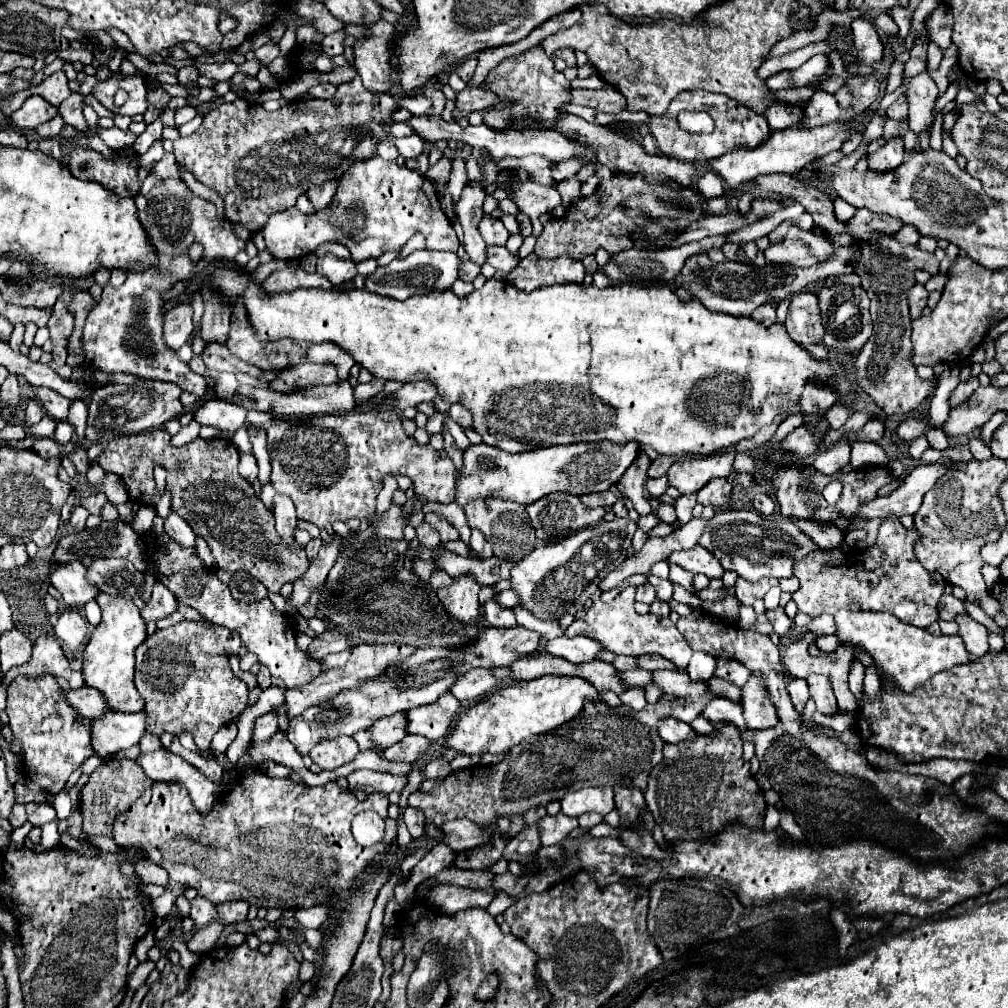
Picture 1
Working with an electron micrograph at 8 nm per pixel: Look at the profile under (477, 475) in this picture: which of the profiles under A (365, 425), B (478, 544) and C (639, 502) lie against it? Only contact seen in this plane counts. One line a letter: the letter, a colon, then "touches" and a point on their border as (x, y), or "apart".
A: touches (455, 486)
B: apart
C: touches (626, 469)

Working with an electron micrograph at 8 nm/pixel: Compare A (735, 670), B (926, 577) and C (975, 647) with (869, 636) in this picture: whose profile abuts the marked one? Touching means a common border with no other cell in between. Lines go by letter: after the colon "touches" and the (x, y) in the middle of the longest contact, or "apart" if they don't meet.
A: apart
B: touches (883, 610)
C: touches (963, 643)

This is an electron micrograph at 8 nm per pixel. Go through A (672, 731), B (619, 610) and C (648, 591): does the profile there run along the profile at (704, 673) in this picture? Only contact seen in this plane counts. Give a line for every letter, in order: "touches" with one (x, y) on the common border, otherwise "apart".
A: apart
B: touches (689, 661)
C: apart

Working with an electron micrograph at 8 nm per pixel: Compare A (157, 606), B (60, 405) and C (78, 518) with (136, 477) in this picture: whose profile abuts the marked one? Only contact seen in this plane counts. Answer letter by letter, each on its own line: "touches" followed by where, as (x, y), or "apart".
A: apart
B: apart
C: apart

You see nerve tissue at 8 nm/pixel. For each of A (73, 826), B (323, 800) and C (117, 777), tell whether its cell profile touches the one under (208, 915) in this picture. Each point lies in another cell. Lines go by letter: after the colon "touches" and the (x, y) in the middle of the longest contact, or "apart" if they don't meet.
A: apart
B: touches (207, 898)
C: apart

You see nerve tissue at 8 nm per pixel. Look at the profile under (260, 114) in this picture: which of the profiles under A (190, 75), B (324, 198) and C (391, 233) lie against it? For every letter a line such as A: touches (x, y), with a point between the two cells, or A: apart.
A: apart
B: touches (320, 184)
C: touches (276, 213)

